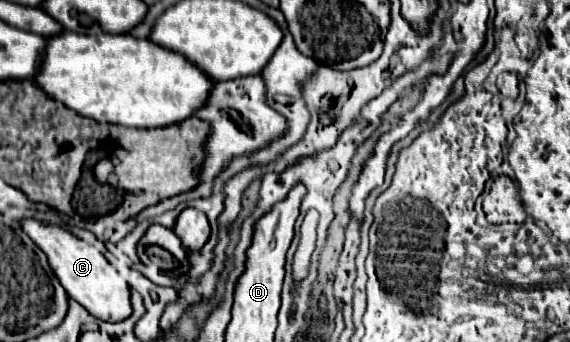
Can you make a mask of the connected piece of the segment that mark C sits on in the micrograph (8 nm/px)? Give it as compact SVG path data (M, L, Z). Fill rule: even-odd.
M24 219L22 229L48 255L50 267L60 279L62 287L68 291L68 295L82 307L86 307L94 317L110 323L120 323L120 319L128 319L128 315L132 315L128 283L96 247L84 243L62 227L40 223L34 219Z

